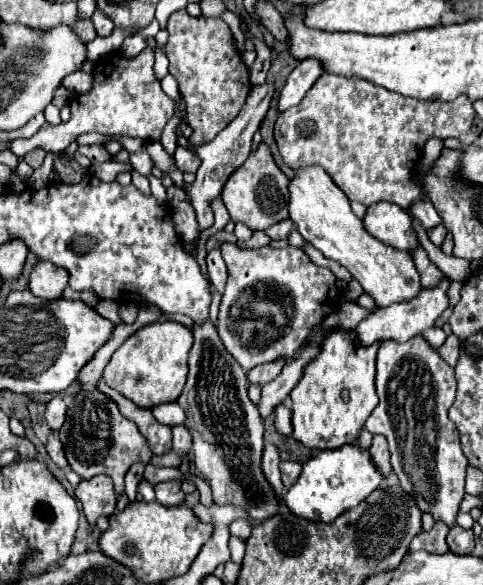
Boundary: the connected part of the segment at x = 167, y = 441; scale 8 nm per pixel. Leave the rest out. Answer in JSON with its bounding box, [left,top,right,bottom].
[98,382,172,454]

